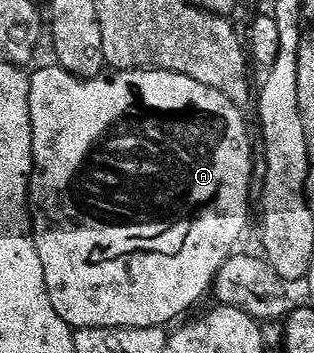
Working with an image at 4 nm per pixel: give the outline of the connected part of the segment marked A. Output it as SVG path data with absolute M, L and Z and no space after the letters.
M51 63L47 69L38 69L30 77L30 118L34 128L34 176L30 187L30 196L33 204L43 209L46 213L51 213L54 218L51 221L35 220L32 225L34 242L40 251L40 263L44 263L44 279L48 283L48 291L52 299L52 307L70 325L70 328L77 331L79 329L94 328L156 328L158 326L169 326L169 321L174 321L185 309L190 309L202 296L211 292L216 275L220 267L239 248L238 240L246 233L246 224L250 221L250 180L254 177L254 149L250 146L250 129L246 126L246 117L241 113L239 102L233 101L228 95L208 87L204 83L196 83L188 75L180 75L172 71L163 69L120 69L107 75L97 77L78 77L75 73L69 73L57 63Z

